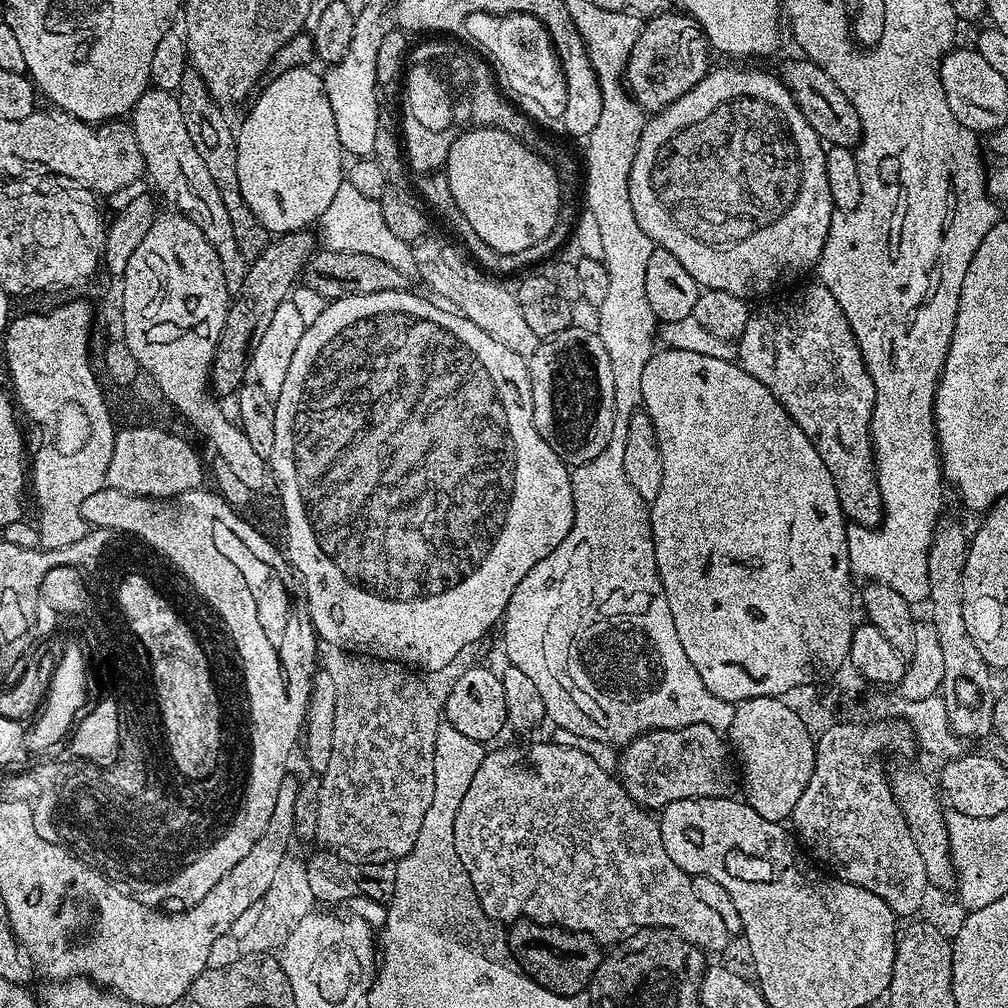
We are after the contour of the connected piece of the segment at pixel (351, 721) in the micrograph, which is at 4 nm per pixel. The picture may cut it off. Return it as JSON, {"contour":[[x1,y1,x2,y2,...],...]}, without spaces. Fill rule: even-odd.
{"contour":[[332,650,329,651,329,656,322,660,322,668,330,674,332,681,335,685,335,695,337,702,335,703,335,721,334,721,334,740,333,740,333,754,330,757,330,766,326,769,324,773,327,780,324,781,324,789,320,798,318,798,318,830,316,840,319,841,325,849,328,850,339,850,344,854,351,854,356,858,392,858,388,856,393,856,393,858,399,858,410,854,410,850,414,846,414,842,418,842,418,830,422,830,422,821,426,819,426,810,430,810,430,802,434,798,434,742,438,738,438,726,442,723,442,708,432,697,432,692,419,680,417,673,415,671,409,670,403,664,397,664,395,660,378,660,370,656,365,656,363,654,353,654,350,652,345,652,343,650]]}

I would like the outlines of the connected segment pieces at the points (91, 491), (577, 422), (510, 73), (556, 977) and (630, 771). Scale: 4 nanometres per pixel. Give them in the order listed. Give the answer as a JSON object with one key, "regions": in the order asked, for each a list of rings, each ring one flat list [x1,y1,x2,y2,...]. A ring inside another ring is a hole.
{"regions":[[[72,304,53,313,52,317,29,317,21,320,16,316,8,321,8,328,2,334,4,340,4,360,8,363,8,376,12,379,11,391,19,411,30,422,26,434,26,446,30,457,30,496,36,499,36,512,40,517,36,524,40,527,39,547,61,548,74,546,89,532,90,525,84,520,86,498,98,496,107,485,107,467,110,466,111,452,114,450,117,425,112,425,113,413,106,411,102,399,106,392,98,392,98,384,93,383,85,360,85,336,88,328,88,308,82,304],[76,404,92,415,96,423,96,437,92,444,96,448,84,448,76,452]],[[573,326,562,330,557,336,545,339,538,346,536,353,528,360,528,377,532,383,534,426,538,430,538,434,542,434,542,438,546,438,550,450,554,450,554,454,558,454,558,458,569,466,585,464,586,462,590,462,590,458,594,458,595,456,602,457,602,449,606,447,606,442,610,442,610,434,614,430,614,418,616,417,616,407,614,406,614,373,610,370,610,357,606,354,606,346,602,346,602,338,599,332,593,330,591,327,588,328]],[[475,12,467,17,462,28,469,35,468,42,488,55,503,81,517,83,517,92,530,98,546,117,563,119,567,101,565,72,561,70,549,32,538,18,525,12,509,15]],[[514,920,507,925,508,945,522,970,538,986,559,996,578,996,587,989,602,959,601,945,590,934,570,932,550,924,533,920]],[[702,725,647,732,623,745,618,756,618,779,632,801,645,810,663,810,670,802,692,800,695,796,727,796,733,791,732,768,734,772,734,756,729,741,718,730]]]}

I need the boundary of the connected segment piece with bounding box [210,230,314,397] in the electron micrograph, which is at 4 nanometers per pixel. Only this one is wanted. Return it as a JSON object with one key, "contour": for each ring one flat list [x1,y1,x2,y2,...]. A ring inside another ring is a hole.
{"contour":[[301,230,277,235,264,248,262,254,249,263,248,273,236,298,240,300,233,299,229,303,224,329,216,347,216,357,212,359,210,388,217,397,231,397,239,393,249,379,254,350,258,350,258,341,270,327,274,310,278,310,278,306,282,306,282,302,289,299,294,285,301,279,308,261,314,255,310,233,311,231]]}

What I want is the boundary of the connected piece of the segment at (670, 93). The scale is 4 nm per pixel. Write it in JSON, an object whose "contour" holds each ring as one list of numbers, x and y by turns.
{"contour":[[683,10,658,14,641,27,638,42,634,42,634,50,630,50,624,71,626,87,645,113,661,112,670,102,694,90,694,86,698,86,698,82,708,75,708,52,710,45,706,34,693,16]]}

